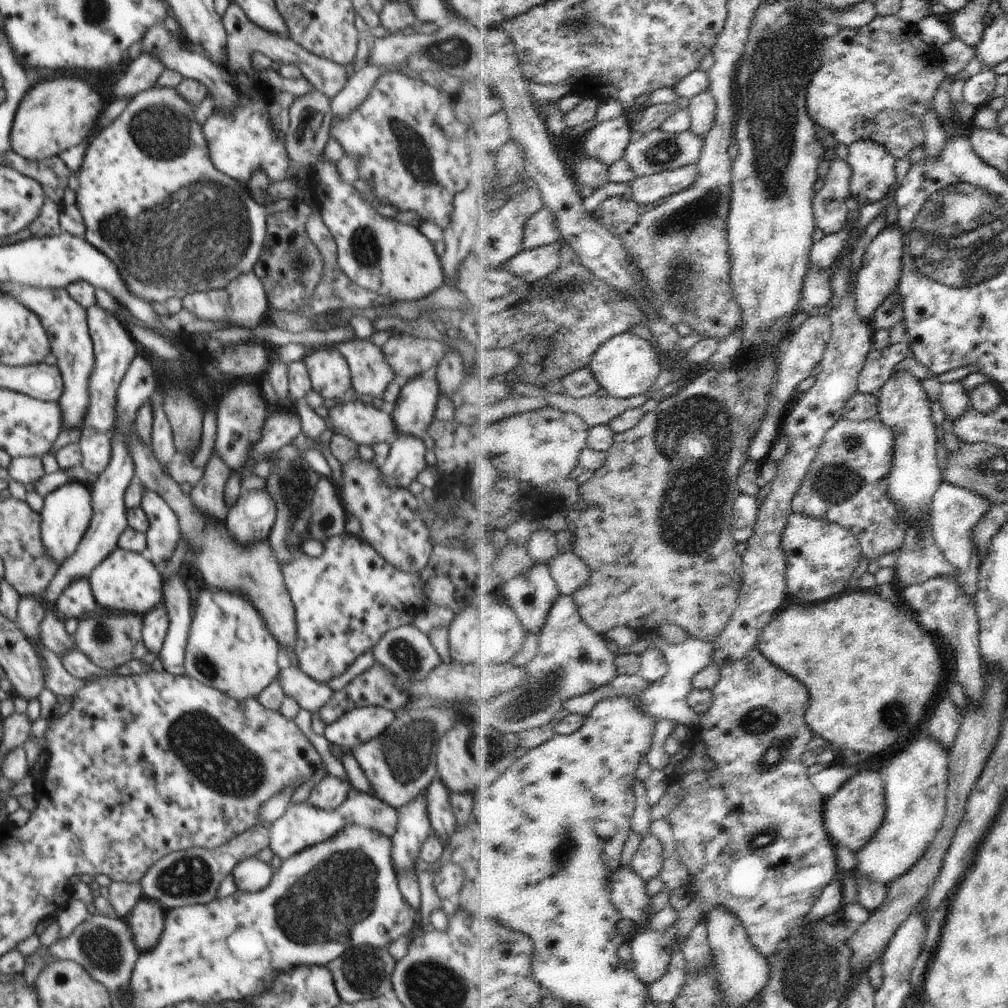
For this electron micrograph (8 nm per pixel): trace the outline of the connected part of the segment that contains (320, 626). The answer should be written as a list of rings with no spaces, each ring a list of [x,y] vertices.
[[[344,532],[327,537],[324,554],[314,558],[300,554],[280,567],[284,584],[294,610],[296,610],[296,646],[298,666],[304,674],[328,684],[332,678],[342,675],[348,667],[369,648],[373,648],[389,630],[408,625],[426,605],[423,581],[419,574],[402,572],[384,560],[366,541]]]

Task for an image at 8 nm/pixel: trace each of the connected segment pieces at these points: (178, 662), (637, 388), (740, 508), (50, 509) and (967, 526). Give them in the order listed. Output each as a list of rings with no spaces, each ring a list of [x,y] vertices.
[[[179,574],[170,576],[164,582],[164,604],[169,618],[169,627],[159,658],[165,671],[174,676],[182,676],[186,662],[186,644],[192,624],[192,608],[184,582]]]
[[[635,330],[611,338],[596,354],[590,364],[600,387],[616,398],[630,398],[647,394],[663,373],[663,365],[656,348]]]
[[[742,495],[736,502],[735,526],[732,534],[739,542],[749,543],[756,536],[756,524],[760,514],[760,502],[756,496]]]
[[[71,480],[44,497],[41,510],[40,536],[48,556],[58,567],[72,556],[92,520],[92,494],[89,484]]]
[[[944,483],[938,494],[934,496],[931,512],[931,524],[936,544],[940,546],[944,558],[959,569],[958,582],[960,590],[970,596],[972,600],[978,590],[978,573],[980,558],[978,558],[978,546],[974,542],[974,526],[984,518],[984,514],[992,508],[993,502],[984,496],[978,496],[971,490]]]

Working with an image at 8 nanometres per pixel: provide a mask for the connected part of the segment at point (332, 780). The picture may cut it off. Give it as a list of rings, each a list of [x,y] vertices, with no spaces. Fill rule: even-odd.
[[[327,775],[311,790],[308,804],[320,810],[336,810],[346,800],[350,786],[348,781]]]

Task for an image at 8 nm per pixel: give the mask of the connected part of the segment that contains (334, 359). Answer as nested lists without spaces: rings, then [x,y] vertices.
[[[321,347],[304,361],[314,392],[324,399],[337,400],[339,403],[350,398],[353,393],[351,374],[346,359],[338,349]]]

